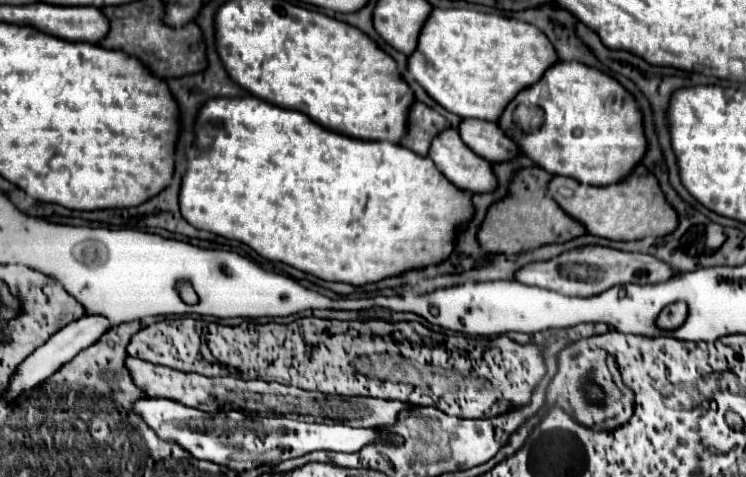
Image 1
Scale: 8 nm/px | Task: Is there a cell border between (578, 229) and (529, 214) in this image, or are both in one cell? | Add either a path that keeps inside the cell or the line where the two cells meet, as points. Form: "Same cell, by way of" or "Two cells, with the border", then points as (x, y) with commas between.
Same cell, by way of (554, 219)

